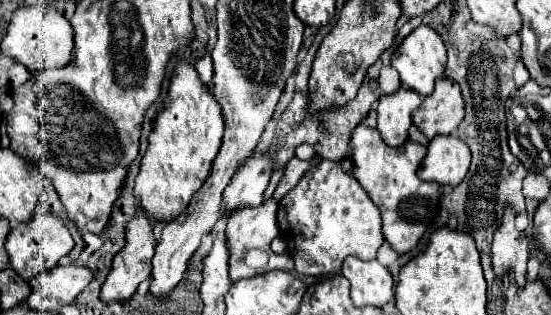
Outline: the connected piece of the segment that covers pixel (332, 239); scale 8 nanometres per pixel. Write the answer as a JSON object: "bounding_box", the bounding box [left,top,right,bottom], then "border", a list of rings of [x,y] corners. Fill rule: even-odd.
{"bounding_box":[279,159,385,275],"border":[[[321,159],[319,165],[309,169],[305,177],[279,201],[279,235],[285,237],[289,255],[295,261],[295,269],[301,275],[329,275],[337,273],[341,269],[341,263],[345,257],[355,255],[359,259],[375,259],[377,249],[385,243],[383,231],[381,231],[381,213],[377,205],[369,199],[367,191],[361,189],[361,185],[351,177],[351,173],[343,171],[337,161]]]}

